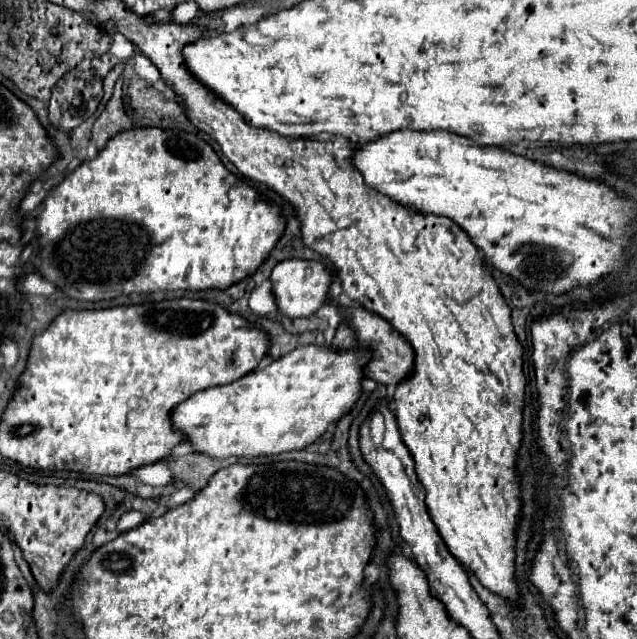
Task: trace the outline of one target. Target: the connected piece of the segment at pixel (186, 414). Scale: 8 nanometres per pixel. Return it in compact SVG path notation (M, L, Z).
M299 347L263 369L255 369L231 385L205 389L179 403L171 413L173 427L185 435L193 453L215 459L261 457L305 449L329 425L339 421L361 395L363 365L369 353L331 351L329 347Z

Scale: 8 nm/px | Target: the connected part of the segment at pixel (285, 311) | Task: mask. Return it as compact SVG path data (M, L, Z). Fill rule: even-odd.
M285 259L285 261L275 265L275 269L271 273L271 285L273 285L273 297L275 297L275 303L277 303L277 309L283 317L289 317L289 319L309 317L327 299L331 275L319 261Z

